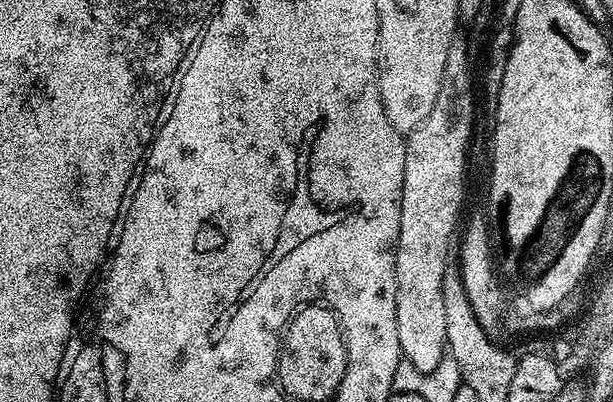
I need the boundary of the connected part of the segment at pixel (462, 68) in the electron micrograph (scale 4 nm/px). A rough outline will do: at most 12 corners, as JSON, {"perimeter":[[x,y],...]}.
{"perimeter":[[451,40],[436,105],[405,135],[396,332],[447,357],[444,276],[466,198],[474,78]]}

